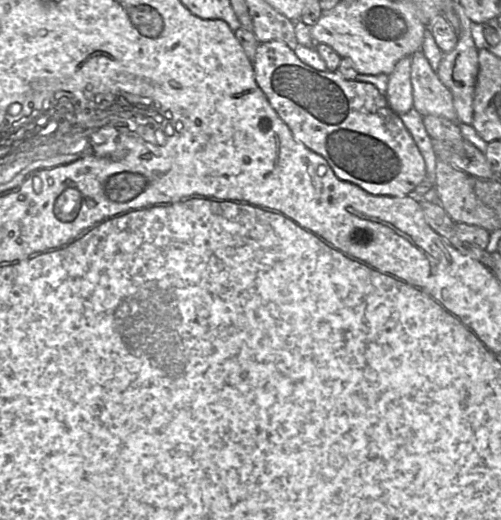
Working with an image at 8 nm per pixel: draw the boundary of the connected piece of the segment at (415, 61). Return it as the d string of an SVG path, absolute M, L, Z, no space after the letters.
M422 50L412 56L413 108L421 116L440 116L457 122L451 92L432 69Z

